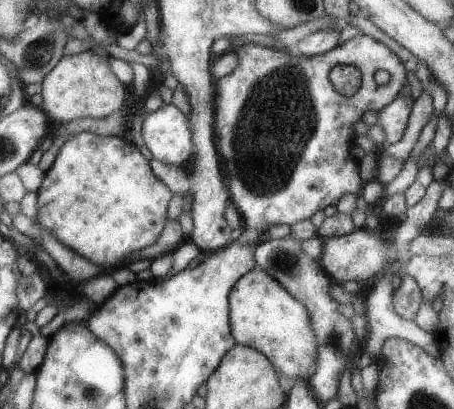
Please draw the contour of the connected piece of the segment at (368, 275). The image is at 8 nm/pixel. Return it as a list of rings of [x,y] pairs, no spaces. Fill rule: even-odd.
[[[360,227],[343,236],[324,238],[319,263],[333,283],[344,284],[346,281],[356,280],[366,284],[366,282],[371,282],[388,262],[397,259],[394,243],[392,246],[389,243],[384,246],[381,241],[384,237],[385,235],[378,235],[376,232],[373,234]]]

